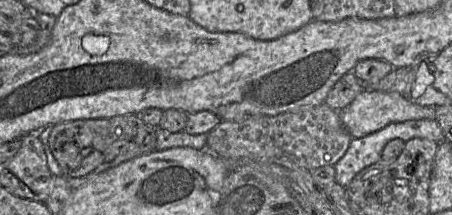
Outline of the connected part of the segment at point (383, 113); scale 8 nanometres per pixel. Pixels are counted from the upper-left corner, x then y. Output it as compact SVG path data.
M364 89L347 107L338 112L341 122L352 138L364 137L390 123L435 118L434 106L420 106L397 92L382 92L370 89Z

